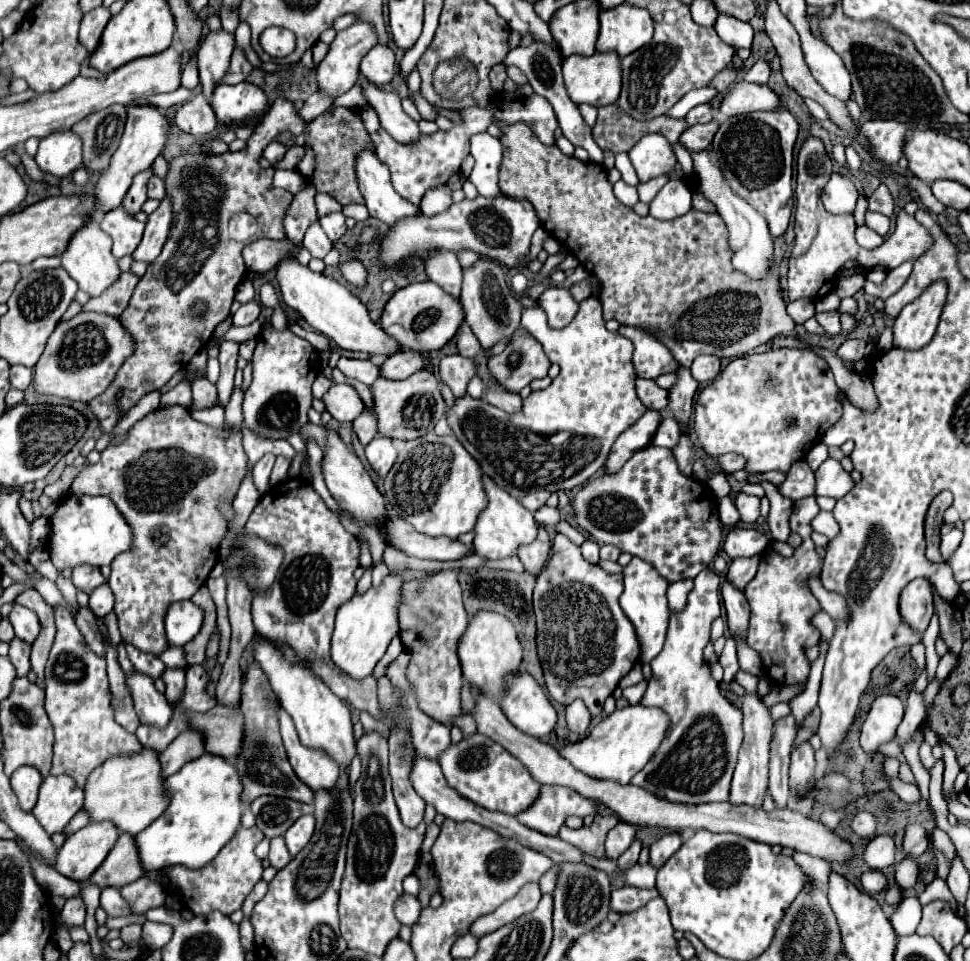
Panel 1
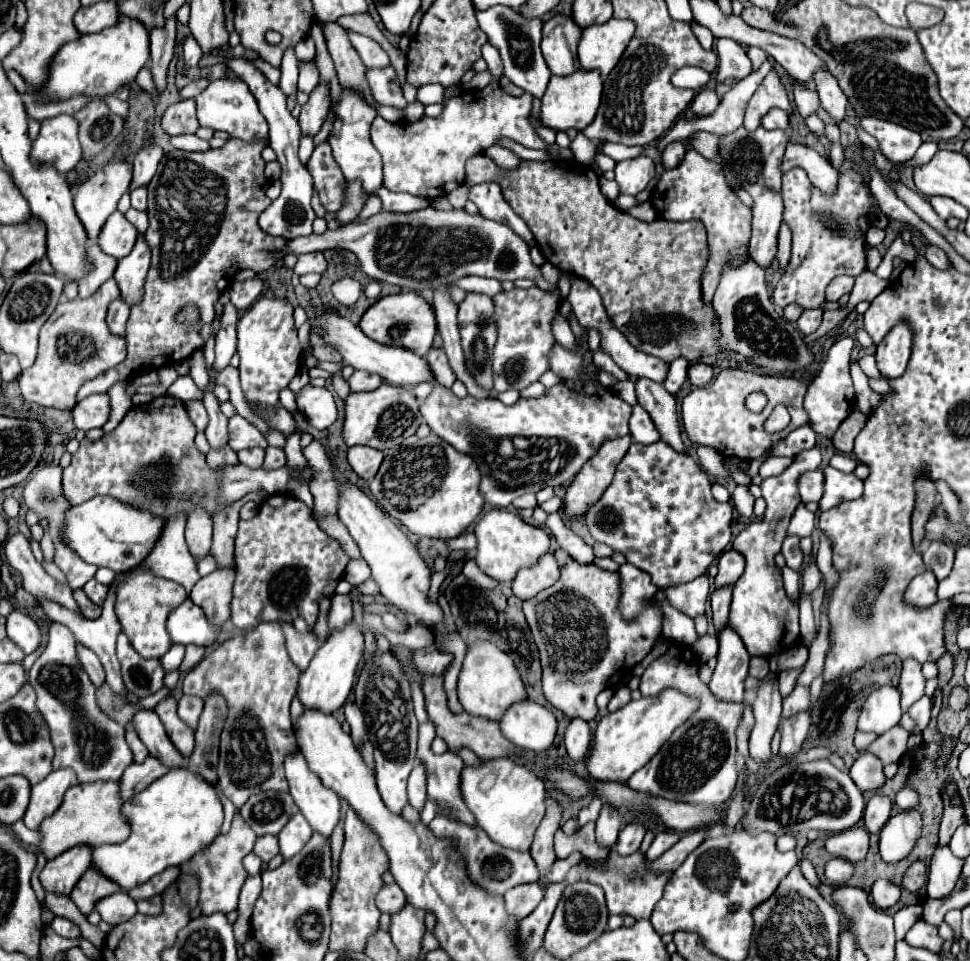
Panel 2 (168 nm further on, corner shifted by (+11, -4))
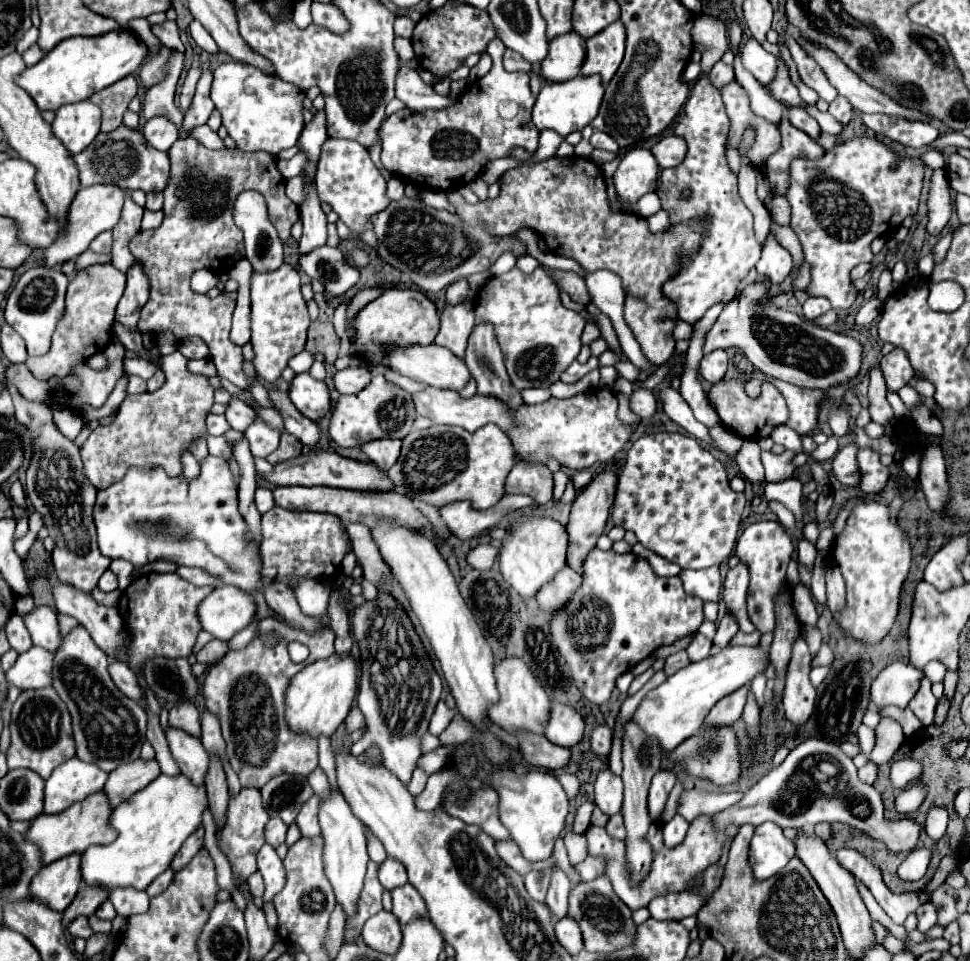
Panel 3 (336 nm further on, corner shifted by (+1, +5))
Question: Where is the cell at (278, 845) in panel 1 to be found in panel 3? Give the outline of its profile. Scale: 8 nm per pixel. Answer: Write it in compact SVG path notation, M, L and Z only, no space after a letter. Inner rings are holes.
M272 817L266 823L266 843L272 845L274 849L280 847L286 841L286 831L288 831L288 827L282 823L282 819L280 817Z

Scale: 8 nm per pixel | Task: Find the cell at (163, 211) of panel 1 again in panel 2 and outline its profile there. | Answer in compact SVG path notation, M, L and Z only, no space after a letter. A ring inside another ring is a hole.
M138 236L134 250L118 262L118 268L114 272L114 280L118 282L120 288L120 298L128 306L136 306L142 302L148 266L150 266L150 250L146 248L142 236Z

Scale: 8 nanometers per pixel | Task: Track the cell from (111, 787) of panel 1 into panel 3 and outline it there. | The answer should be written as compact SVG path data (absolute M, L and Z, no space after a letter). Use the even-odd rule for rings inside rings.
M98 791L98 793L88 795L88 799L64 809L62 813L38 815L32 821L32 827L26 833L26 839L40 845L40 849L44 853L44 857L42 857L44 865L48 865L70 853L84 853L90 845L112 843L112 839L116 837L116 831L112 831L112 827L108 827L110 815L112 815L112 805L108 803L108 795L104 795L104 791Z

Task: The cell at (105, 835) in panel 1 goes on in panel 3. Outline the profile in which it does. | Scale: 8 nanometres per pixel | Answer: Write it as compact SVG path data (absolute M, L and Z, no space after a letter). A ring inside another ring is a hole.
M66 855L38 871L32 879L32 895L54 911L64 911L80 887L80 855Z

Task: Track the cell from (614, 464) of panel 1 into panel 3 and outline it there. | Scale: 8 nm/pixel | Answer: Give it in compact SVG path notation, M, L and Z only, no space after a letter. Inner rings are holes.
M606 463L602 467L602 473L594 475L594 479L590 481L588 487L584 487L570 511L570 521L568 521L568 565L580 573L582 561L588 555L588 551L596 545L598 535L604 531L606 519L610 515L610 507L614 503L614 493L616 493L616 485L618 485L618 465L616 463Z

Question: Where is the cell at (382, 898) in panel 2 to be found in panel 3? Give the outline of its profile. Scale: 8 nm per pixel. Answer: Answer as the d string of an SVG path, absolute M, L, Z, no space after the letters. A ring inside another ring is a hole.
M386 859L382 865L380 865L380 871L378 871L378 879L380 883L384 885L384 889L392 891L396 887L402 887L408 879L406 879L406 869L402 863L398 863L396 859Z

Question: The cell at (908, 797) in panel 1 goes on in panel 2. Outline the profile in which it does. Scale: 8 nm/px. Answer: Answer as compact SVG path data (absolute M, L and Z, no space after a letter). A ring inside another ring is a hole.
M860 754L860 758L850 768L850 778L862 792L876 790L886 780L882 772L882 762L872 754Z

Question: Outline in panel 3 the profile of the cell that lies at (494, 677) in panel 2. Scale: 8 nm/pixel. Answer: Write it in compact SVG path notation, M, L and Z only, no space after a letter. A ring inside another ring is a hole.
M512 657L500 659L494 667L494 675L496 675L496 687L498 687L500 699L498 703L494 703L494 707L488 709L490 719L502 729L506 729L508 733L514 733L516 729L528 729L534 733L542 733L548 721L548 713L550 713L550 699L544 687L532 675L532 671L528 671L528 665Z

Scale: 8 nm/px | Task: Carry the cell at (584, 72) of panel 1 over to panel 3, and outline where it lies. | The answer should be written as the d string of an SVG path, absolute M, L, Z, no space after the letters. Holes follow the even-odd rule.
M578 75L574 79L568 81L560 81L560 83L544 83L534 111L532 111L532 123L542 131L542 129L554 129L560 135L568 135L572 131L582 131L586 125L590 125L590 121L596 117L596 111L600 109L604 97L604 85L600 75Z

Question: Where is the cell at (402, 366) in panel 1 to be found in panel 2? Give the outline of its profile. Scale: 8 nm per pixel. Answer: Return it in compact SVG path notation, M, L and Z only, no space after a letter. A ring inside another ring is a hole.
M356 370L350 378L348 378L348 386L350 386L350 392L370 392L374 388L378 388L382 384L382 380L374 374L368 374L368 372L362 372L362 370Z

